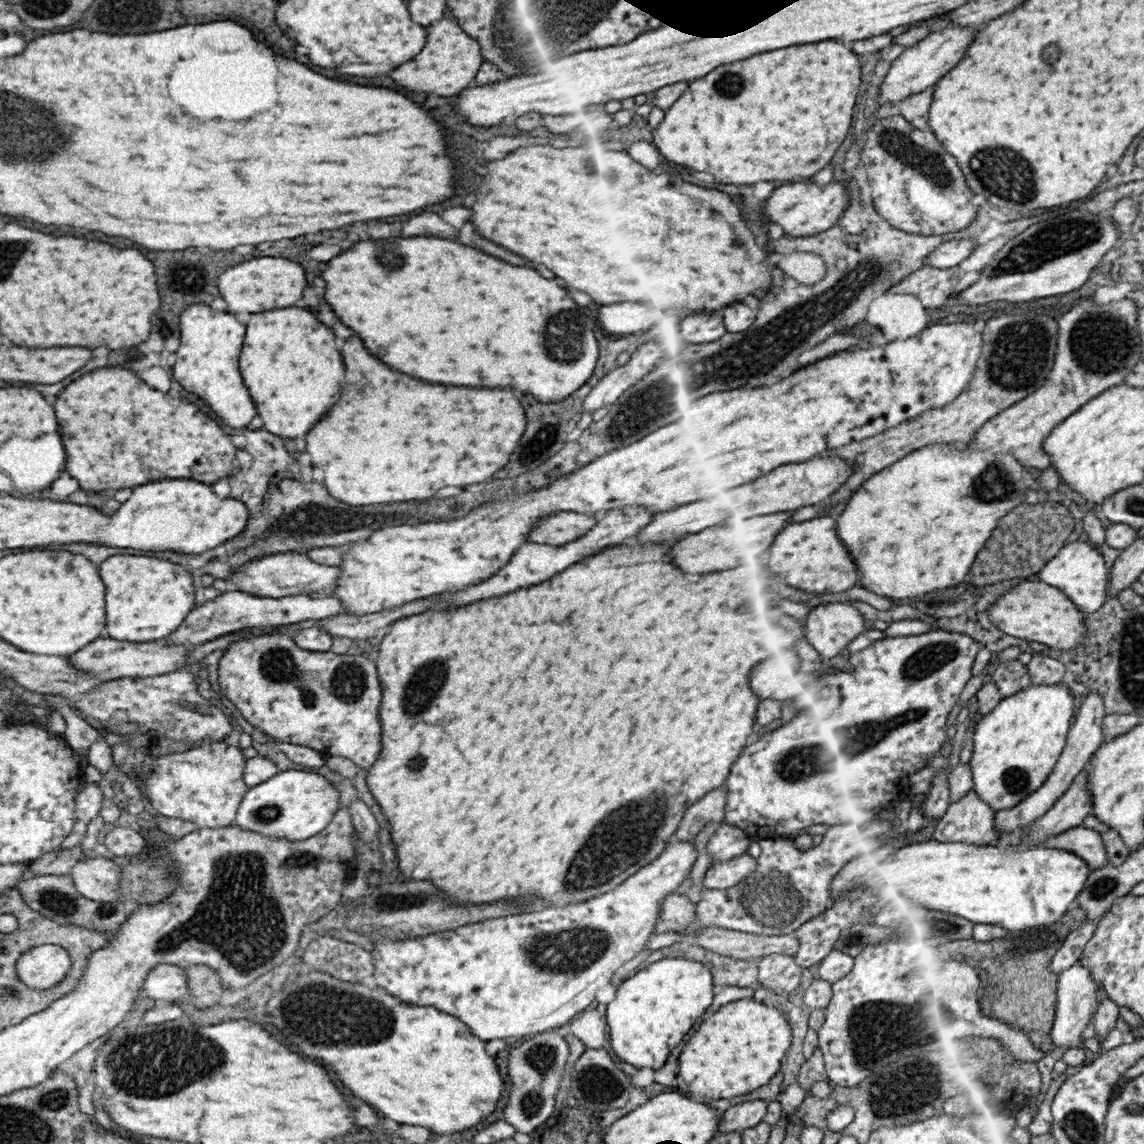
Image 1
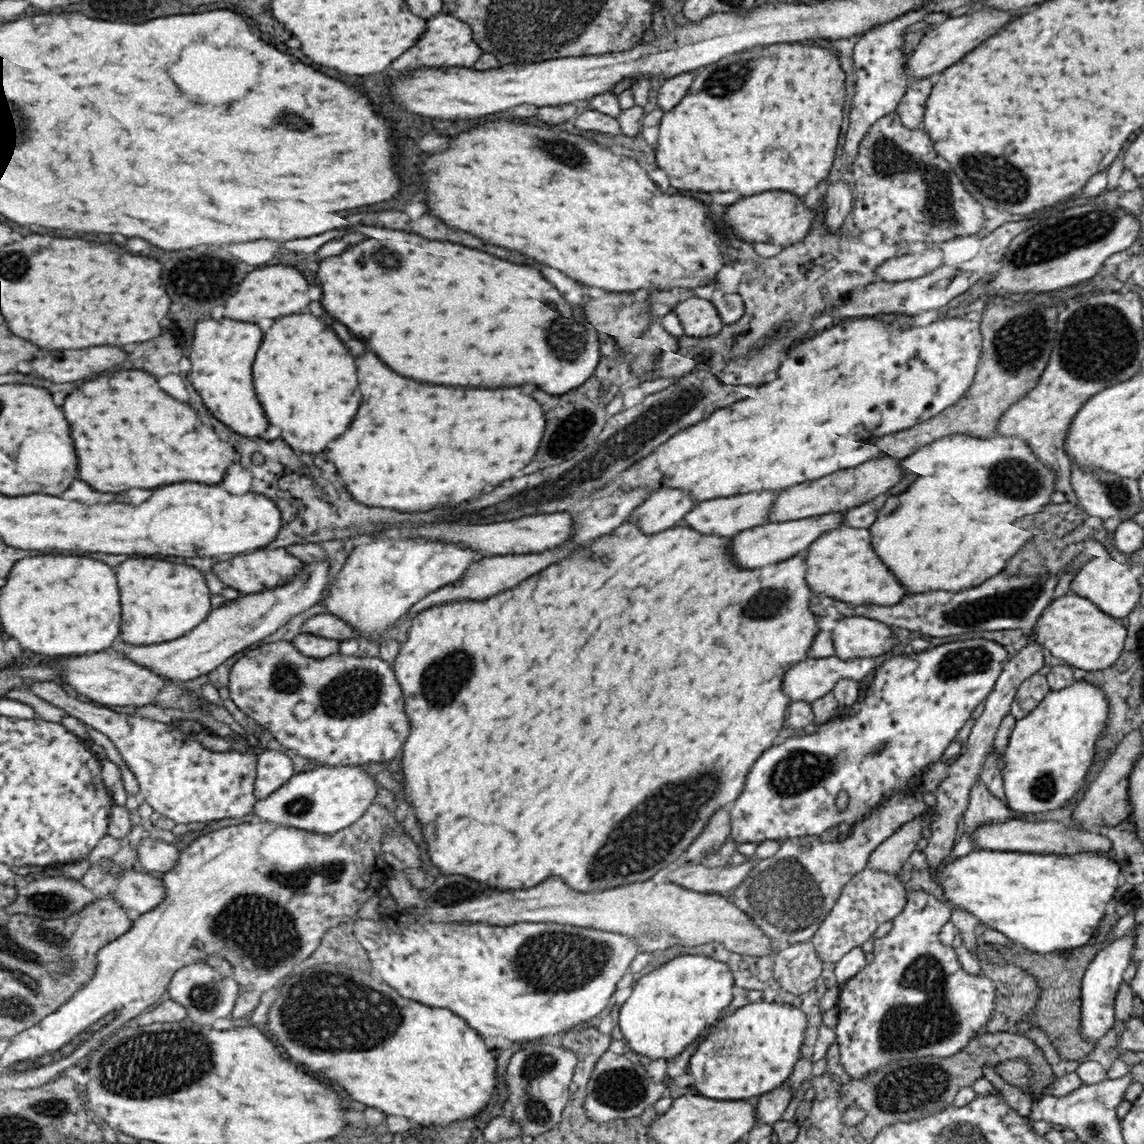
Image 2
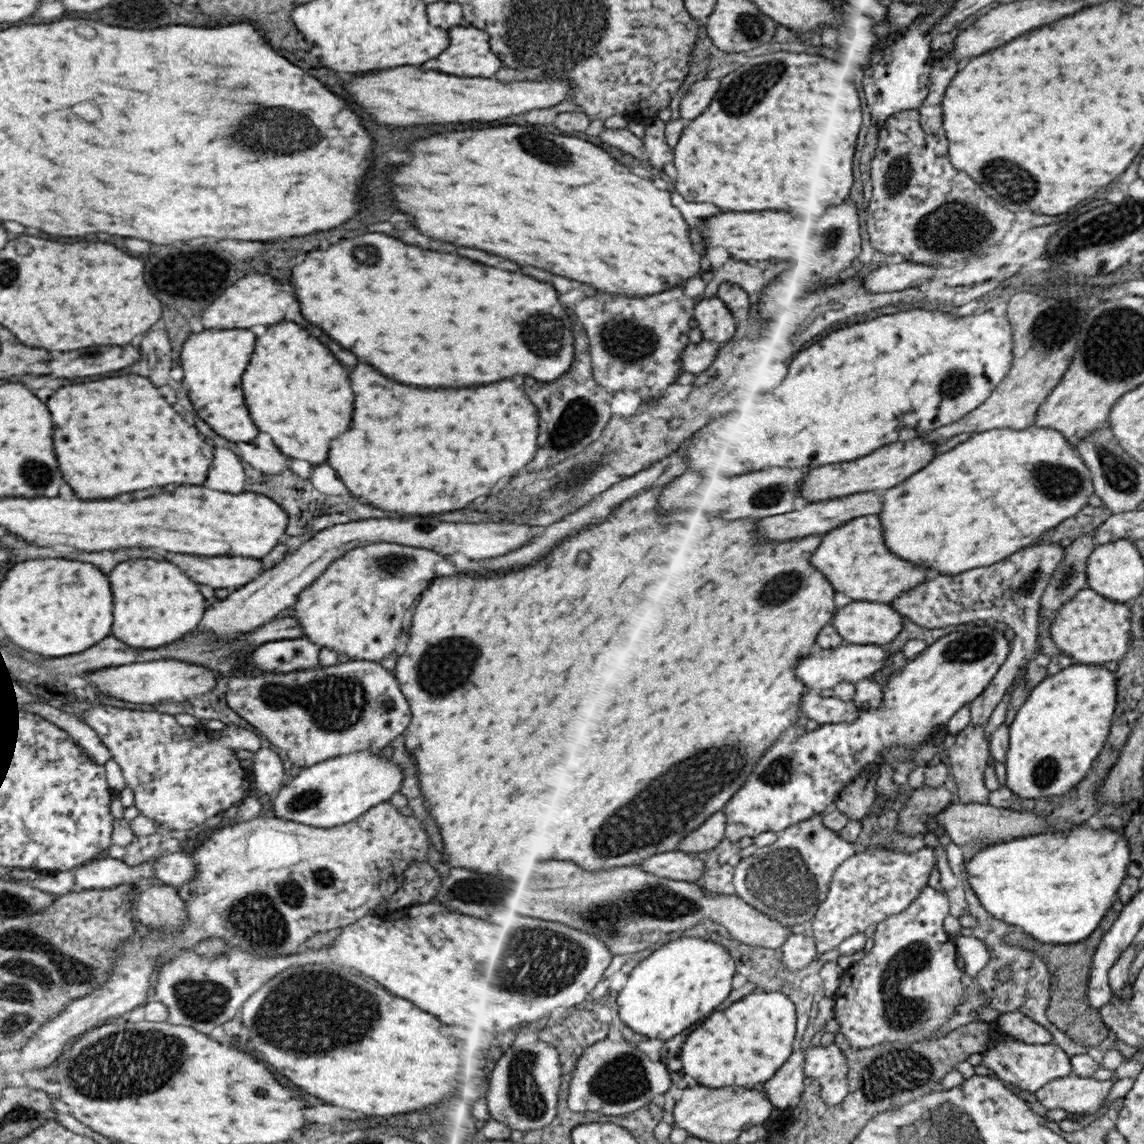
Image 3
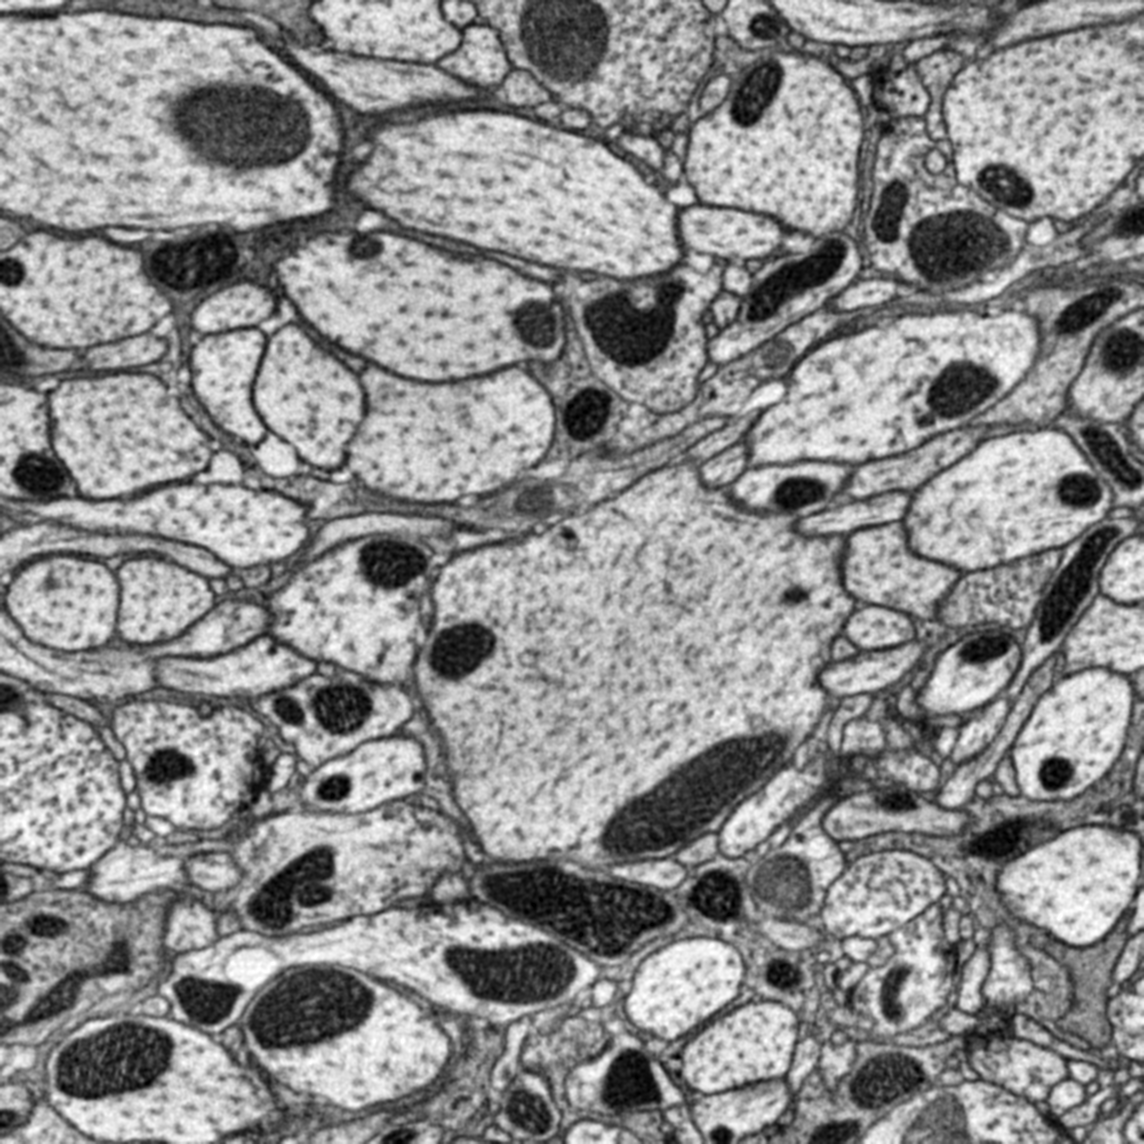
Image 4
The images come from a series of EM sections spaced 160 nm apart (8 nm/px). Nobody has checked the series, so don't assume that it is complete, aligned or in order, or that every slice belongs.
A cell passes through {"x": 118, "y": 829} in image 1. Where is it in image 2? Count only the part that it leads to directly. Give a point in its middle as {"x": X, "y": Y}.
{"x": 157, "y": 855}

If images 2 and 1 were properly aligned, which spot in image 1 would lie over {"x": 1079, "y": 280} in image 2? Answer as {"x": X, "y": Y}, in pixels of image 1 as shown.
{"x": 1089, "y": 281}

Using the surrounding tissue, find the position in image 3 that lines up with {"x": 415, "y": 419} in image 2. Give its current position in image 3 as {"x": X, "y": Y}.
{"x": 401, "y": 420}

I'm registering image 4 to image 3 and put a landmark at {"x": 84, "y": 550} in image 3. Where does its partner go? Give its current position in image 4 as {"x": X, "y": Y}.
{"x": 86, "y": 544}

